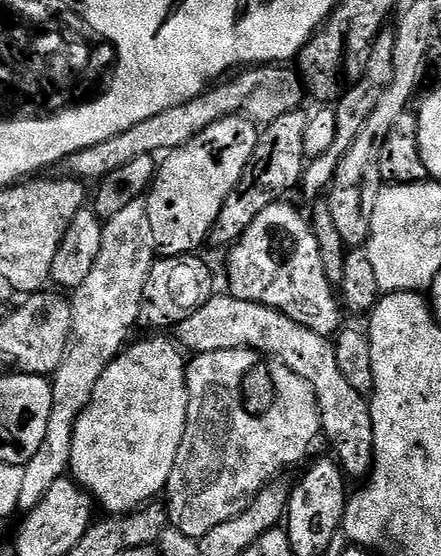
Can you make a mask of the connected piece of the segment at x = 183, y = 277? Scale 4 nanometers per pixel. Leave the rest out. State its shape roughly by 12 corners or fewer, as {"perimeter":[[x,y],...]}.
{"perimeter":[[200,255],[153,260],[139,328],[172,331],[213,297]]}

